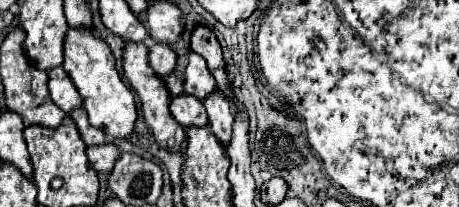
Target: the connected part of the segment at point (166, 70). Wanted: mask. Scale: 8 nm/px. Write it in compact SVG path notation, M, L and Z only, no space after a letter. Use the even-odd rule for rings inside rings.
M156 43L150 47L150 53L148 53L148 63L150 67L160 75L170 75L176 67L176 53L168 47L168 45L162 45L162 43Z

